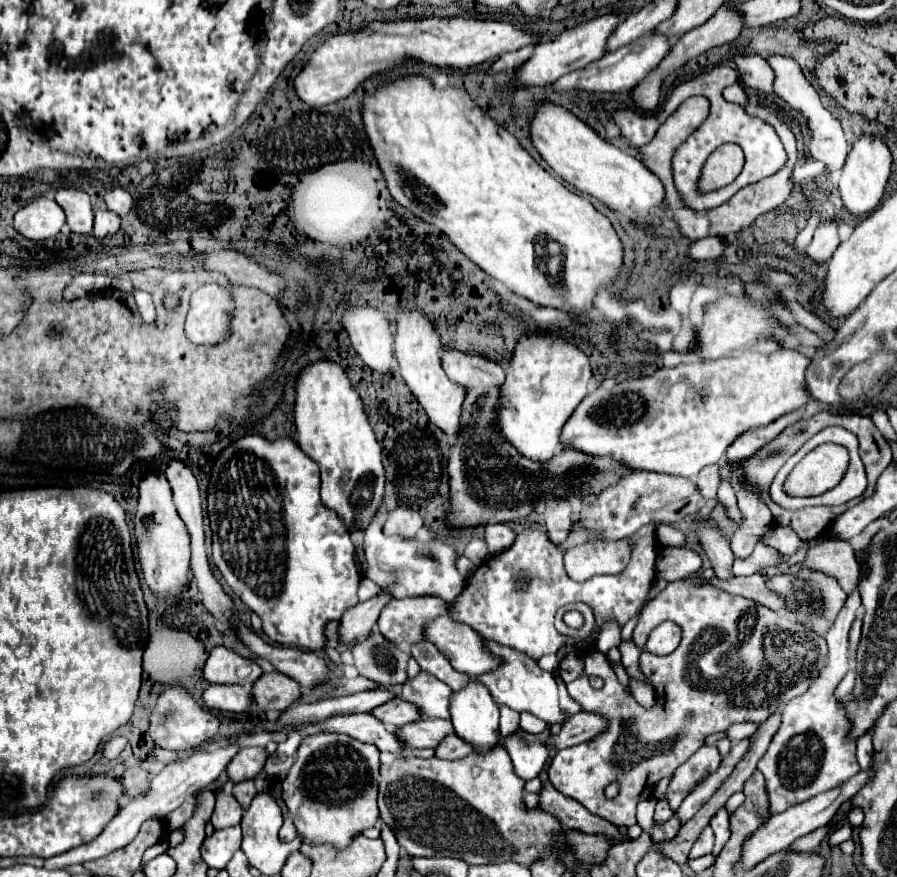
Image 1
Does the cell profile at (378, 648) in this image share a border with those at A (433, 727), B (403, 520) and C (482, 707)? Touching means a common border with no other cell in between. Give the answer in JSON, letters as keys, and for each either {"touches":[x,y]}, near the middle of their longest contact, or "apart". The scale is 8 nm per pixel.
{"A":"apart","B":"apart","C":"apart"}

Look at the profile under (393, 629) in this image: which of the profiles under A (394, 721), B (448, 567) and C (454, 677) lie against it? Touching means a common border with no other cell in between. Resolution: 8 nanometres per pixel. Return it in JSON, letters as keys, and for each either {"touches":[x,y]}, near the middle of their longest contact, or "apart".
{"A":"apart","B":{"touches":[423,596]},"C":{"touches":[416,642]}}

